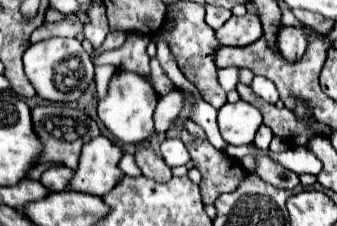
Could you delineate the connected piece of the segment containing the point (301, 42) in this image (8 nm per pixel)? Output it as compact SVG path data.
M282 27L278 35L278 49L282 57L288 63L298 63L306 51L306 39L308 31L306 29L294 29L294 27Z

